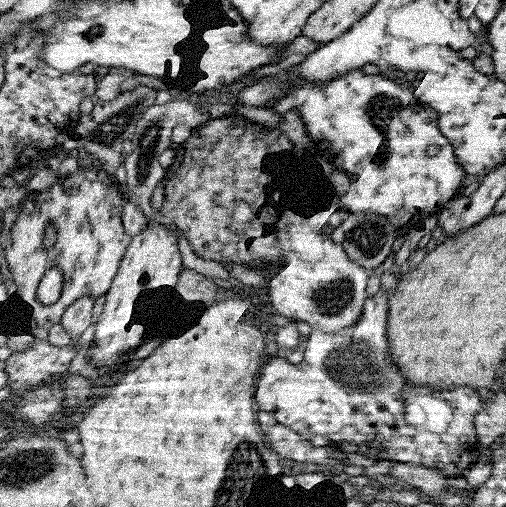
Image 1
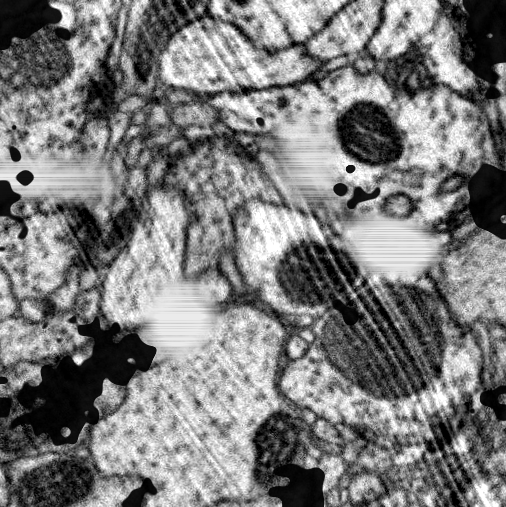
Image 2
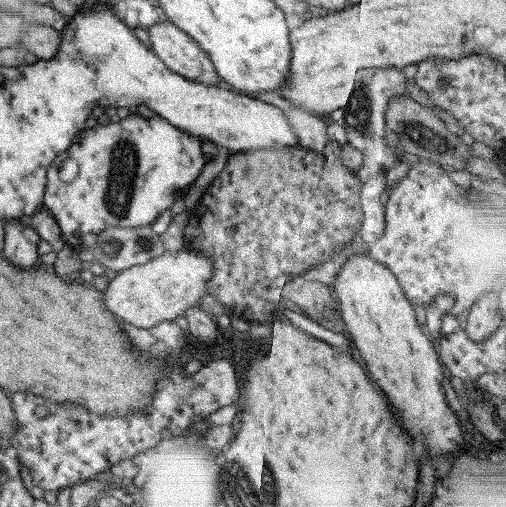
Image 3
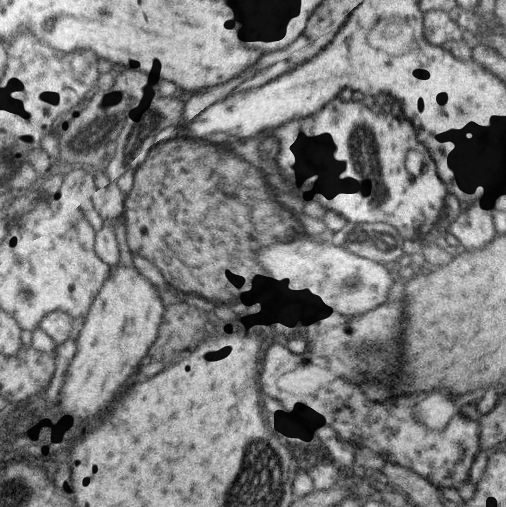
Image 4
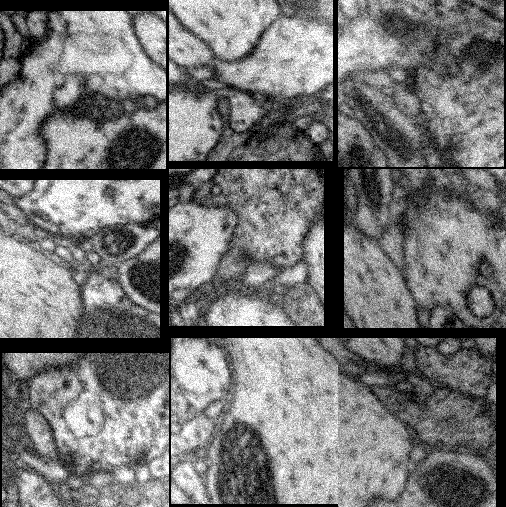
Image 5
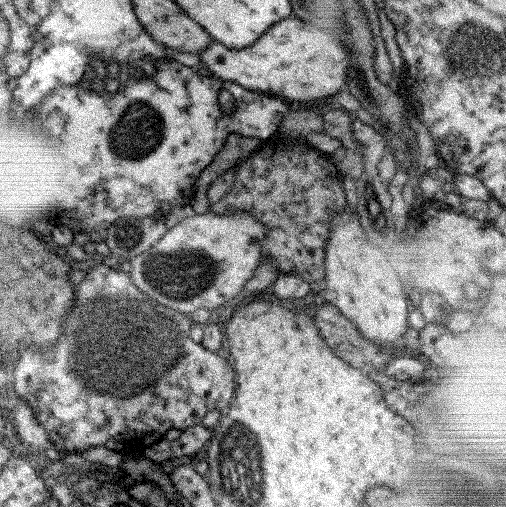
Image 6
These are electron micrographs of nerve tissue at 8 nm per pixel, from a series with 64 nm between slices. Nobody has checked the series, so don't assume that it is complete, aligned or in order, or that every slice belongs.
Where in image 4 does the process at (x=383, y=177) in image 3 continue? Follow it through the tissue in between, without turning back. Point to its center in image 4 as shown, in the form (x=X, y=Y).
(x=106, y=246)

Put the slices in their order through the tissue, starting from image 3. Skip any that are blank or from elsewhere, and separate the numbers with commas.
3, 4, 1, 5, 6, 2

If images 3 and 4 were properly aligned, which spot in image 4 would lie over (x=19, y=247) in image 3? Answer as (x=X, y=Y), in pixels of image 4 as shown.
(x=478, y=235)

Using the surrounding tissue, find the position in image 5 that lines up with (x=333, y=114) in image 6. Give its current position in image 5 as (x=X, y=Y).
(x=318, y=106)

